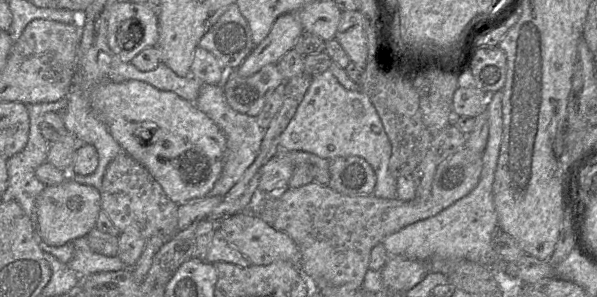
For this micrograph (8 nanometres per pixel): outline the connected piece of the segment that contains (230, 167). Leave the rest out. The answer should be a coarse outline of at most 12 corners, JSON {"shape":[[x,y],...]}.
{"shape":[[202,83],[194,104],[226,138],[208,194],[224,197],[253,162],[265,130]]}

